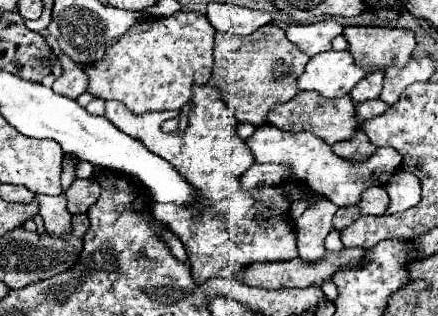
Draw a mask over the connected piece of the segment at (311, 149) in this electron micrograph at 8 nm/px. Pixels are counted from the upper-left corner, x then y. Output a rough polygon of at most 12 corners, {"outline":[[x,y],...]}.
{"outline":[[269,123],[245,143],[337,207],[359,203],[401,165],[391,147],[341,159],[311,133]]}

